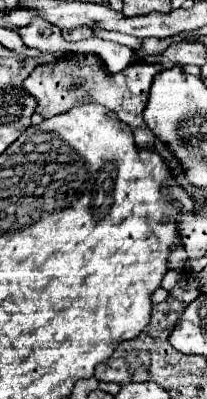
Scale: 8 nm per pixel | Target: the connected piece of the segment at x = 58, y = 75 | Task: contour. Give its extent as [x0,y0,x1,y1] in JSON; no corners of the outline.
[23,53,161,147]

